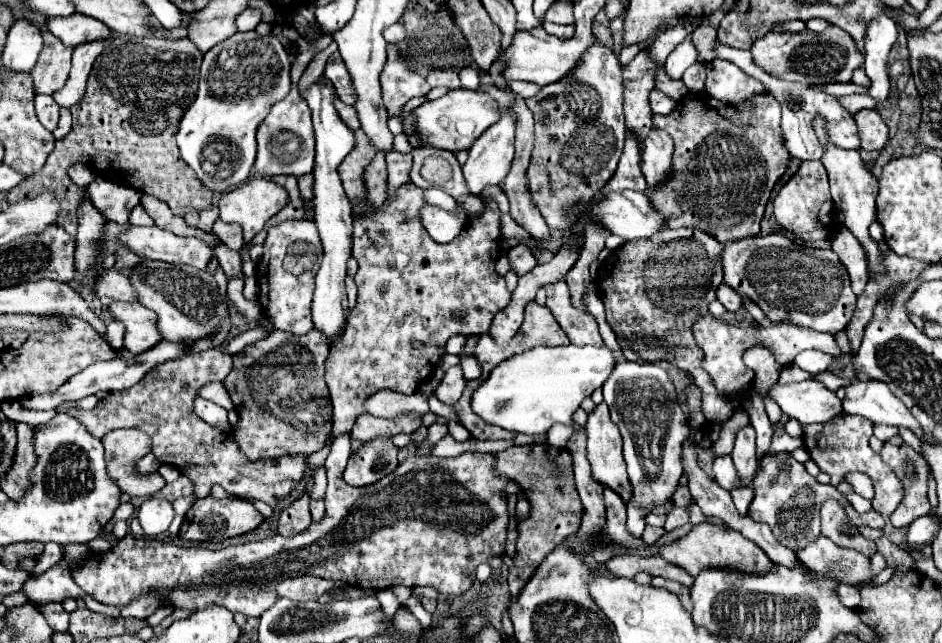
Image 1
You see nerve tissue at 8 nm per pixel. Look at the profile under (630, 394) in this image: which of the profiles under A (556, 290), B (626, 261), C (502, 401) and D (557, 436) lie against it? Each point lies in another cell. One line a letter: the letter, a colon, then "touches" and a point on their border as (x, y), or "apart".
A: touches (598, 325)
B: touches (604, 311)
C: touches (614, 363)
D: apart

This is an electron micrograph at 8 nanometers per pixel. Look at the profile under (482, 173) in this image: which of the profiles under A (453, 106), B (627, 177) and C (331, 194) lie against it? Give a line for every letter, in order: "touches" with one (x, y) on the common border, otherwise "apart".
A: touches (485, 130)
B: apart
C: apart

